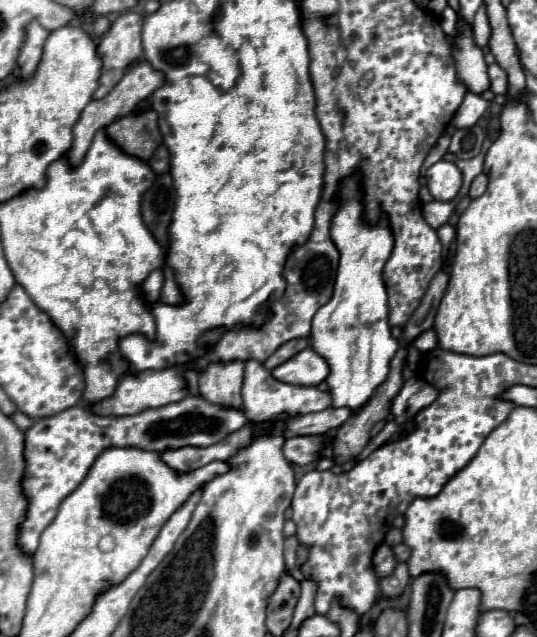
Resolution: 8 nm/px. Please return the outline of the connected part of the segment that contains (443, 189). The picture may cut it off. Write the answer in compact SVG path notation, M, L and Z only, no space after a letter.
M440 159L426 171L426 185L436 201L452 201L462 189L462 173L452 161Z

